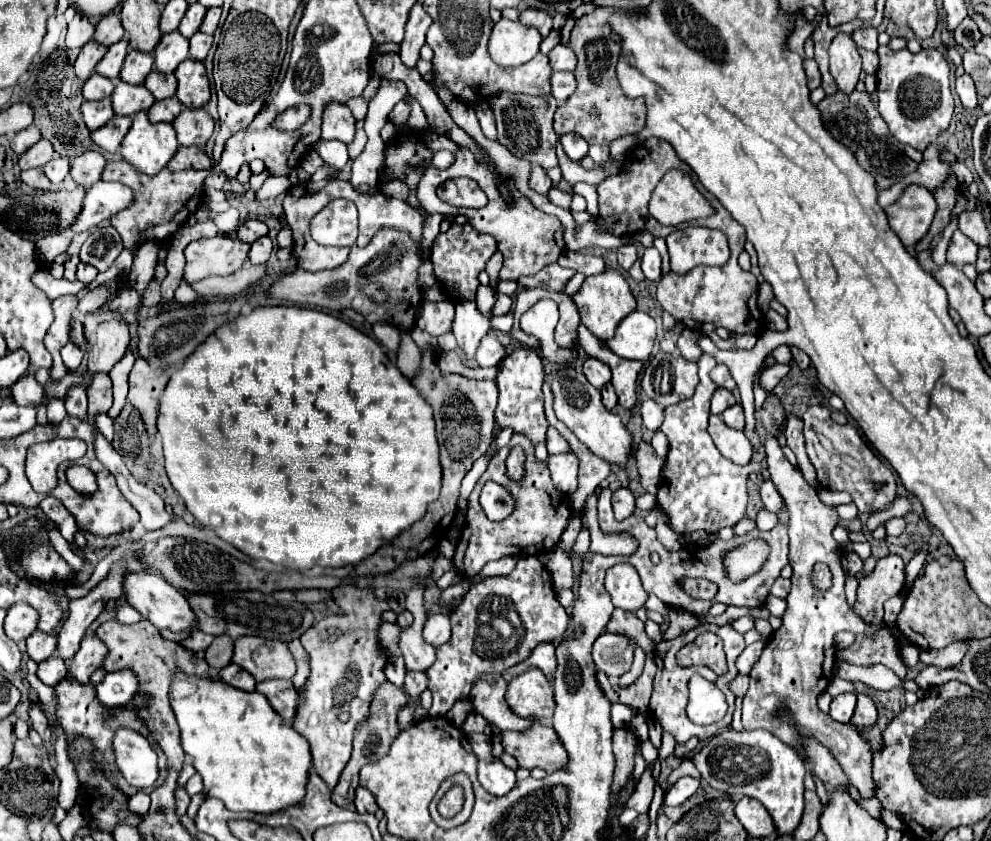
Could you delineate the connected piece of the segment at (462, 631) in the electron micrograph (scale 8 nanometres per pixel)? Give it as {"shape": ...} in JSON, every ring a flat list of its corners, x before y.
{"shape":[[521,557,517,567,509,575,487,577,481,583,471,585,463,595,463,603,449,615,451,617,451,639,437,647,437,661,427,671,429,689,433,693,433,705,429,709,431,717,445,717,447,711,461,699,469,699,473,683,483,673,503,673,505,669,525,661,531,655,531,649,541,643,553,643,561,639,569,627,569,615,555,597,553,581,549,587,549,571,539,563,537,557]]}

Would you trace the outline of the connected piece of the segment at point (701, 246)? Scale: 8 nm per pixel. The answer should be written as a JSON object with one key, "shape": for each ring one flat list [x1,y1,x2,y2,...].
{"shape":[[687,227,673,231,665,241,675,273,687,273,697,265,723,265,730,257,727,237,717,229]]}

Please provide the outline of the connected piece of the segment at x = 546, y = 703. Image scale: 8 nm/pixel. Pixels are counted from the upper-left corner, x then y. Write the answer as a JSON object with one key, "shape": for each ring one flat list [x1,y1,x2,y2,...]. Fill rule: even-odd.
{"shape":[[529,669,523,675,511,679,505,695,509,707,519,717,539,717,551,719,555,701,549,681,543,677,541,669]]}

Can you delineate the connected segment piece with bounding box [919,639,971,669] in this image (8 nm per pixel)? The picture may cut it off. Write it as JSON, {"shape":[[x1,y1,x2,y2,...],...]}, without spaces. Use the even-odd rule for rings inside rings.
{"shape":[[963,639,963,641,951,643,945,649,927,649,927,651,921,651,919,653,919,661,925,663,925,665,935,665,935,667,943,667,943,669,955,667,955,665,961,663,963,655,967,653,969,641,971,639]]}

